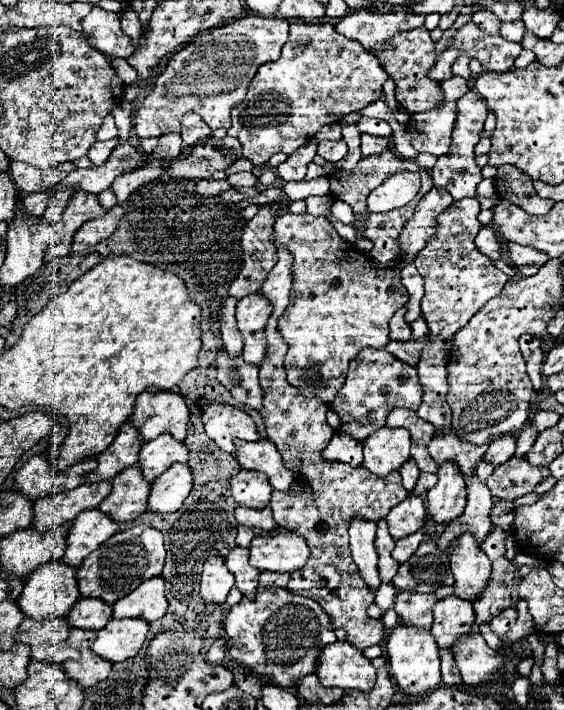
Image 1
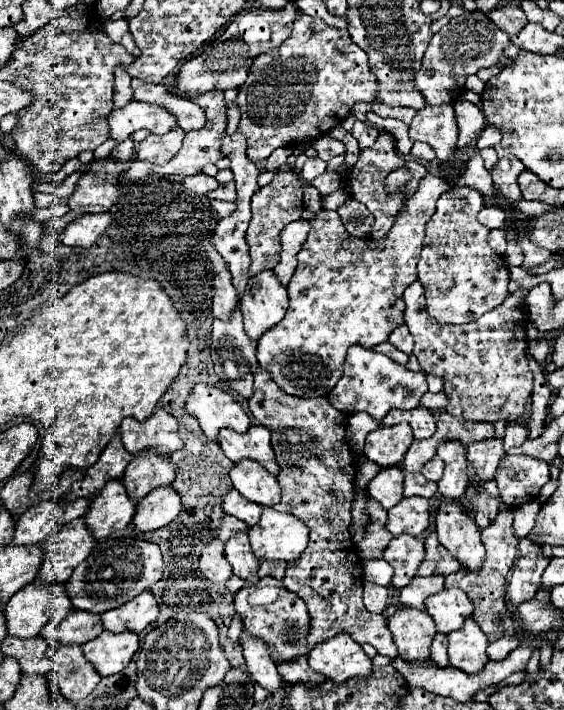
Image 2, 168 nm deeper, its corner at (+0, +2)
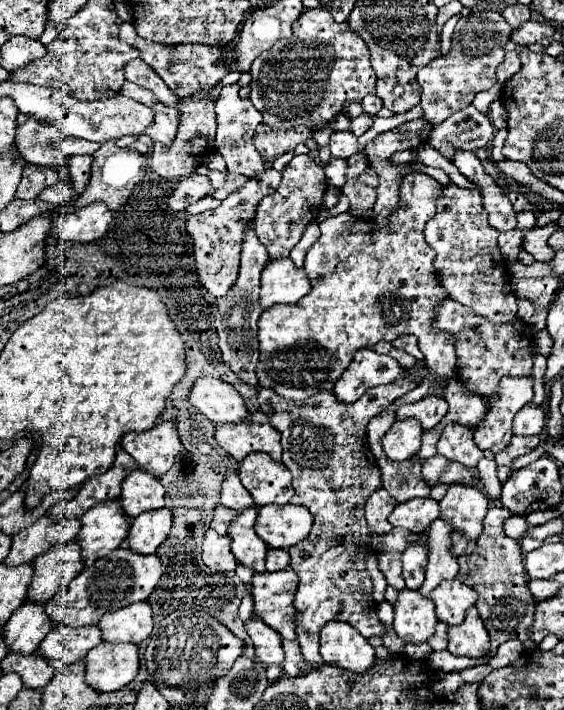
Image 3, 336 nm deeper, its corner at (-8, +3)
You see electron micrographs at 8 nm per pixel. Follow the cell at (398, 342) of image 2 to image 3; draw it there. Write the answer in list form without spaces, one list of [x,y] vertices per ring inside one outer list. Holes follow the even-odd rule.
[[[400,336],[400,338],[396,338],[392,344],[394,344],[394,348],[400,348],[400,350],[412,354],[416,360],[424,360],[424,354],[420,352],[418,340],[416,340],[414,336]]]

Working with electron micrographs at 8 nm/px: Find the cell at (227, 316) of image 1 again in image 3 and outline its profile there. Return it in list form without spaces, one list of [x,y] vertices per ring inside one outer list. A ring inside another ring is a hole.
[[[268,168],[264,172],[257,173],[254,178],[250,178],[246,186],[242,186],[242,190],[236,190],[226,200],[222,200],[218,208],[186,218],[184,228],[192,238],[192,254],[198,270],[198,280],[212,296],[224,296],[234,286],[238,278],[240,250],[242,250],[246,222],[254,218],[258,202],[278,188],[280,178],[282,178],[280,172],[276,172],[274,168]]]

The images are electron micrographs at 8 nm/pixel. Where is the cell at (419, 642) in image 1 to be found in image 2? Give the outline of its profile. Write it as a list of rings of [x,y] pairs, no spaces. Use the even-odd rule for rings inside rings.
[[[398,609],[394,617],[388,619],[388,629],[398,645],[398,657],[408,663],[428,663],[430,647],[436,635],[432,617],[418,609]]]

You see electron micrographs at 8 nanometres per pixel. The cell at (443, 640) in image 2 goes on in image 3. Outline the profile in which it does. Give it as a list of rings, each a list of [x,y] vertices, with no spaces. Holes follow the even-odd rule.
[[[438,622],[438,626],[436,626],[436,632],[434,632],[434,636],[430,638],[430,646],[432,646],[432,650],[444,650],[446,646],[448,646],[448,634],[446,634],[446,624],[444,622]]]

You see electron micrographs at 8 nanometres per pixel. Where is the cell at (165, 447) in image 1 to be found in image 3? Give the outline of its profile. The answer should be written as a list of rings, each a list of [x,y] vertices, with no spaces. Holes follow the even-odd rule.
[[[134,470],[122,484],[120,504],[124,514],[130,518],[148,510],[158,510],[164,506],[164,486],[152,474]]]

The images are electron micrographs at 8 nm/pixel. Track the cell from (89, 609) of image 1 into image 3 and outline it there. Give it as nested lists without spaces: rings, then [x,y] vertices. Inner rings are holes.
[[[56,626],[42,640],[38,654],[46,660],[54,658],[60,660],[64,666],[68,666],[84,660],[88,650],[92,650],[100,642],[102,642],[102,634],[98,626],[86,626],[86,628]]]

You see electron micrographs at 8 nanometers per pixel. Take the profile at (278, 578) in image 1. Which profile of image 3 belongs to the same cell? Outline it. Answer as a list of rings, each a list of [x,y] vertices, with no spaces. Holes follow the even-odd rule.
[[[268,550],[268,556],[266,556],[266,570],[268,572],[284,570],[288,564],[290,564],[288,550]]]

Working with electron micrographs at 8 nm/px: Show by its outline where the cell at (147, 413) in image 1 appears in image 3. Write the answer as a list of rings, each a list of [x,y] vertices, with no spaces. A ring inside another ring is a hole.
[[[160,422],[146,432],[128,432],[120,440],[122,450],[126,450],[138,464],[138,468],[160,478],[174,464],[174,458],[182,450],[176,428],[170,422]]]

